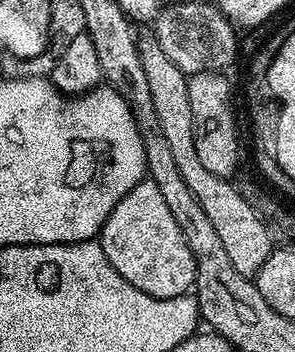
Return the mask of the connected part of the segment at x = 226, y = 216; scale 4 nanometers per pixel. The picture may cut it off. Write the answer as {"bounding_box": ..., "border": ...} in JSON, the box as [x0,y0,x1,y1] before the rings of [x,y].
{"bounding_box":[136,31,274,278],"border":[[[151,31],[140,32],[136,37],[136,48],[140,51],[142,70],[146,73],[146,82],[150,82],[150,102],[154,102],[154,114],[158,114],[158,122],[162,122],[162,134],[166,134],[166,142],[174,154],[174,163],[182,174],[182,182],[190,186],[190,194],[198,200],[206,218],[214,226],[222,247],[230,262],[234,262],[234,270],[238,274],[252,278],[272,253],[274,241],[268,233],[268,227],[254,210],[250,210],[250,202],[242,198],[235,183],[223,176],[210,174],[206,166],[198,158],[198,150],[194,150],[194,126],[190,114],[190,96],[188,94],[188,76],[166,55],[166,50],[158,43]]]}

